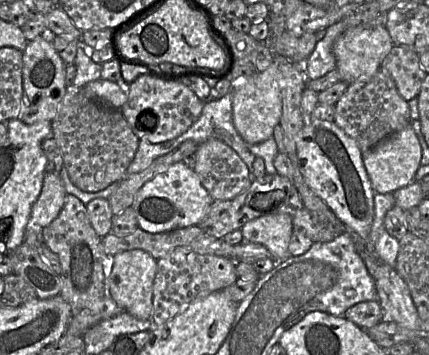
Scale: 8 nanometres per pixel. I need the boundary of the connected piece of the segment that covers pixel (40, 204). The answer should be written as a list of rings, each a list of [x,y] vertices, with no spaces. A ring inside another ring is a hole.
[[[47,171],[41,193],[32,206],[29,229],[32,225],[48,226],[62,210],[67,192],[60,175]]]

